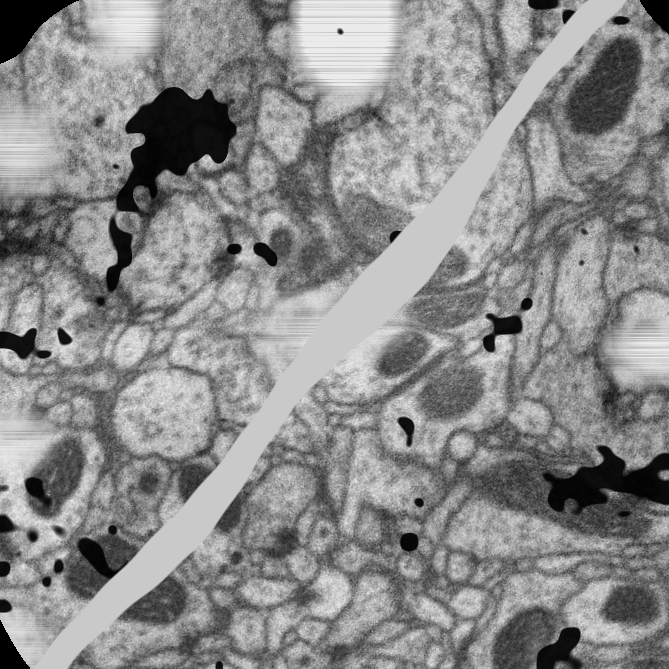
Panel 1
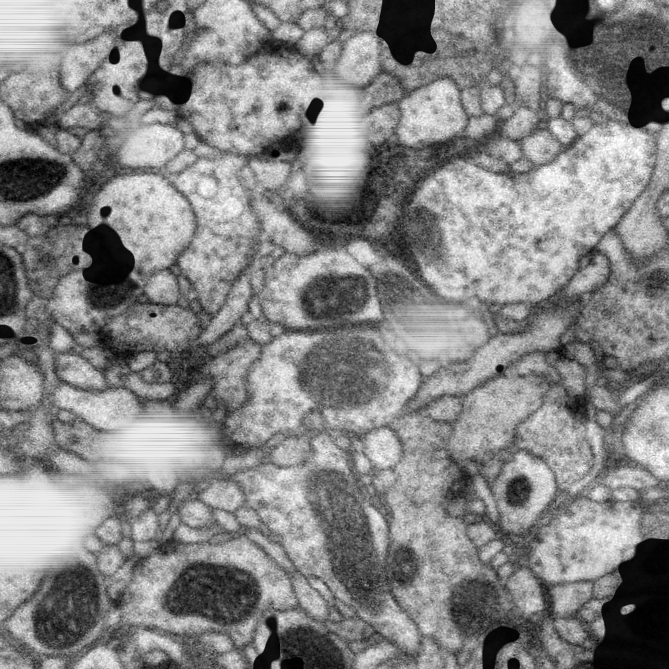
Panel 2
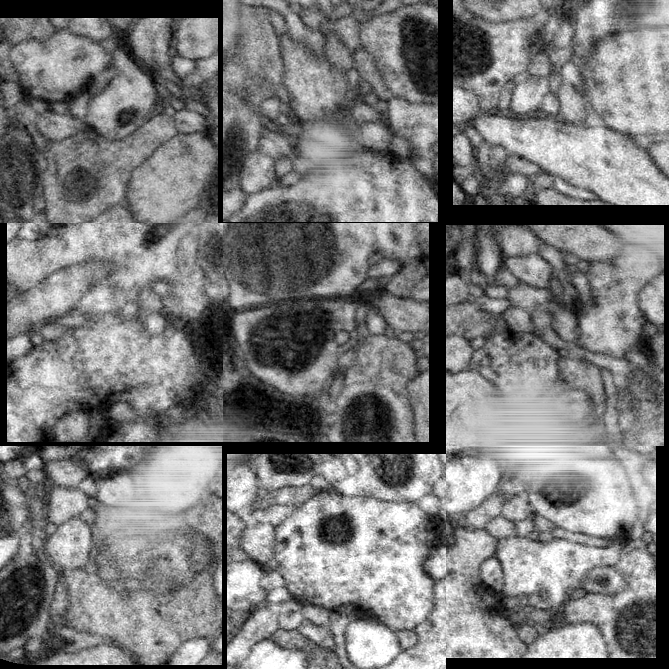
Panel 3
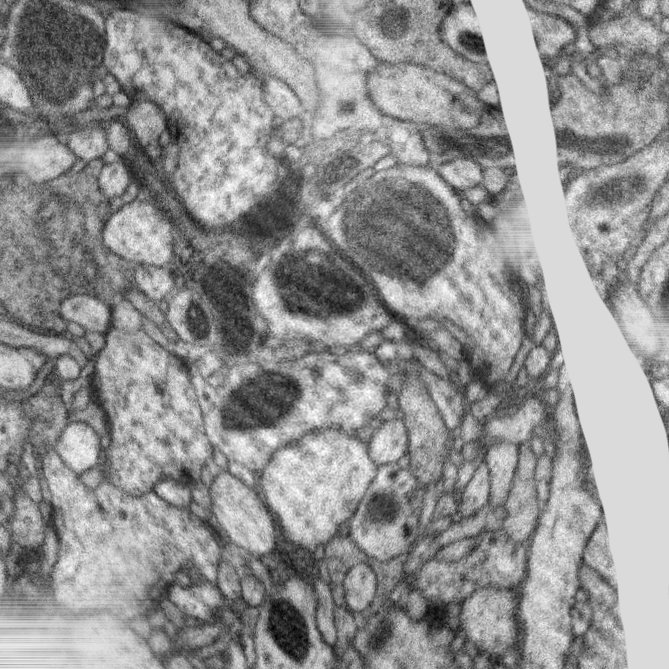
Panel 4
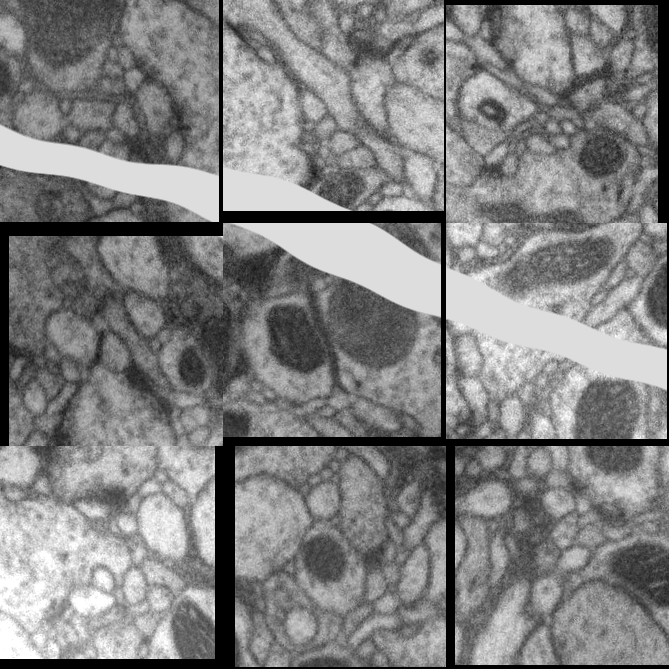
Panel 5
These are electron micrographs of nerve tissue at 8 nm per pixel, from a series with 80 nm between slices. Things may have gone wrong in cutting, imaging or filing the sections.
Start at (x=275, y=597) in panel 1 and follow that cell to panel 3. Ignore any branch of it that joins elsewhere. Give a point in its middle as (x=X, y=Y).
(x=529, y=269)

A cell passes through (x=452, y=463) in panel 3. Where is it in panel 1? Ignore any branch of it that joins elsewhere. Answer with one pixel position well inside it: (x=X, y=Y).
(x=131, y=350)

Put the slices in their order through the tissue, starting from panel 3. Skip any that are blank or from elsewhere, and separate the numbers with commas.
3, 4, 5, 2, 1

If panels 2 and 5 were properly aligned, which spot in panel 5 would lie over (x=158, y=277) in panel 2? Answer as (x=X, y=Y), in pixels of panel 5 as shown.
(x=312, y=509)

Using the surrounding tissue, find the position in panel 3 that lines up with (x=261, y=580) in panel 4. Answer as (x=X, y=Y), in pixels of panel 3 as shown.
(x=513, y=493)

